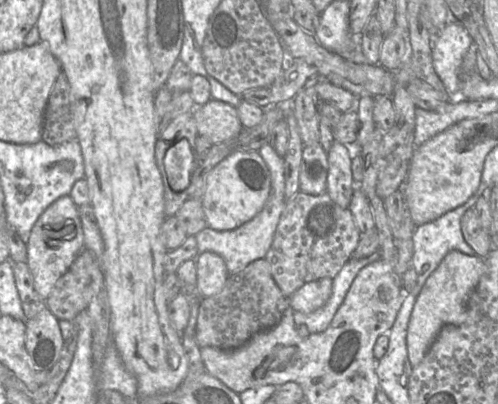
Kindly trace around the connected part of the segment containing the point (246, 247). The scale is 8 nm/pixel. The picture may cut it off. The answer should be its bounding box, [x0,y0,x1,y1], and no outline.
[195,144,286,274]

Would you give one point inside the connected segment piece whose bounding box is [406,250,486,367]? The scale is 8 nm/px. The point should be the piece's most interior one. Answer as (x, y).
(443, 300)

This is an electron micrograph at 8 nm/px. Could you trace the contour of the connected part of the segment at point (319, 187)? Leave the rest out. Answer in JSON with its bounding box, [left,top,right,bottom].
[300,144,328,195]

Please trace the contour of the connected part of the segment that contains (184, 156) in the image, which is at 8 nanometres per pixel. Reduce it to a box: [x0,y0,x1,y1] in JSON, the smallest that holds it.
[164,140,193,192]

